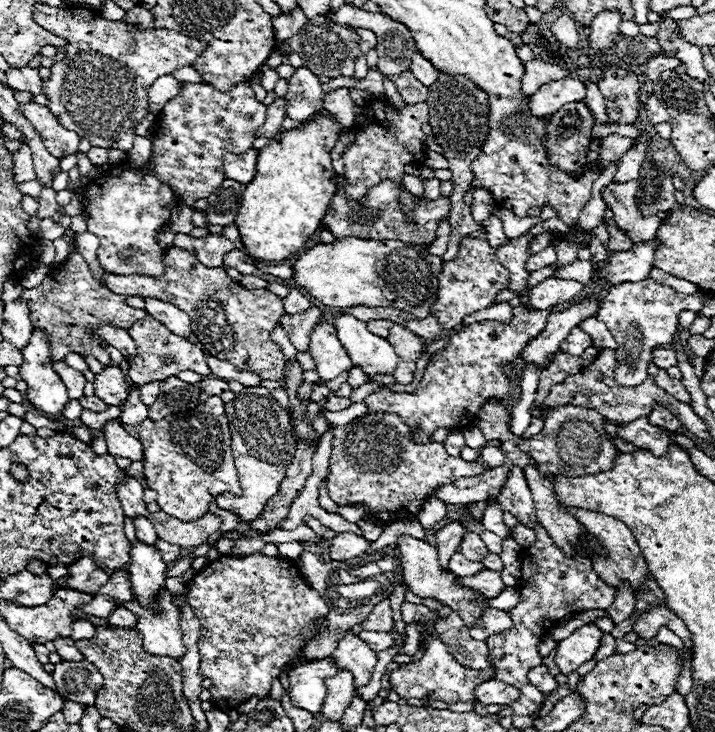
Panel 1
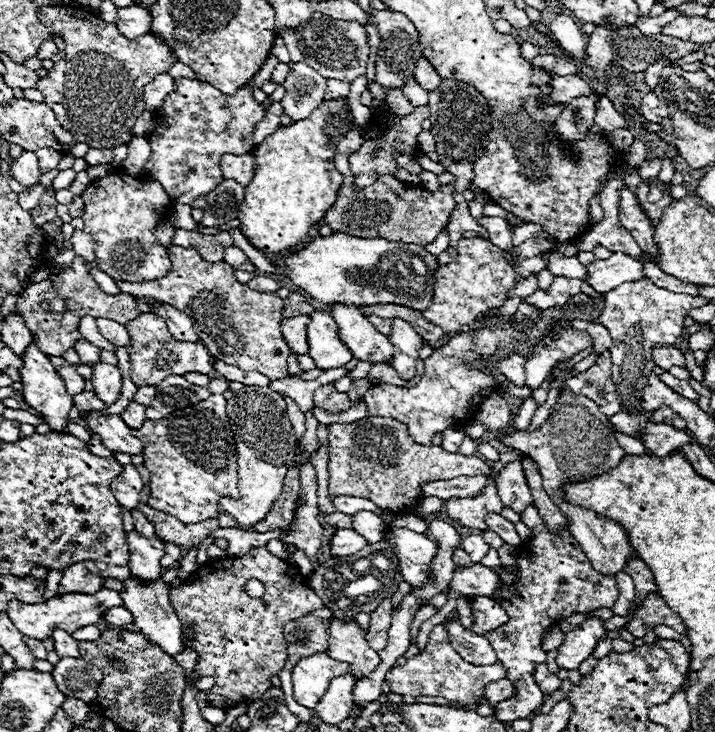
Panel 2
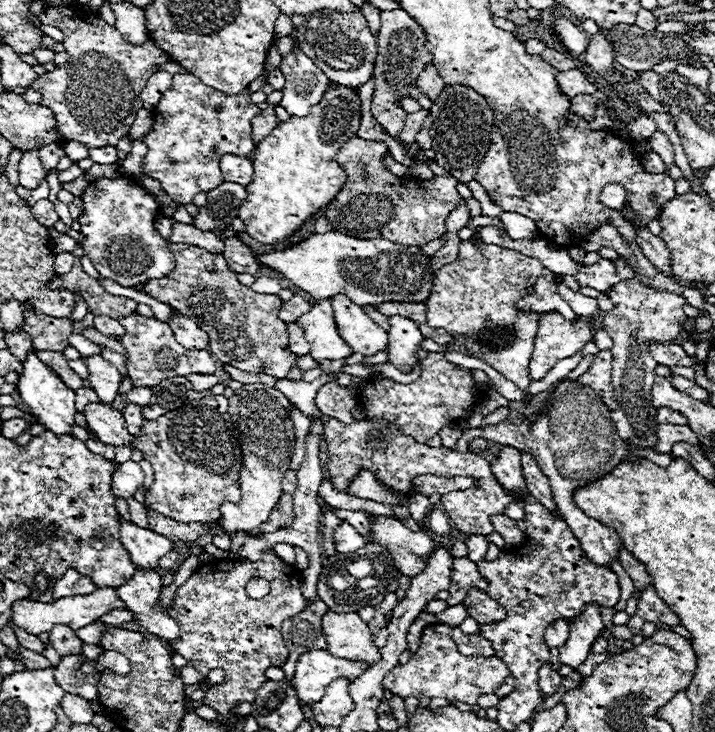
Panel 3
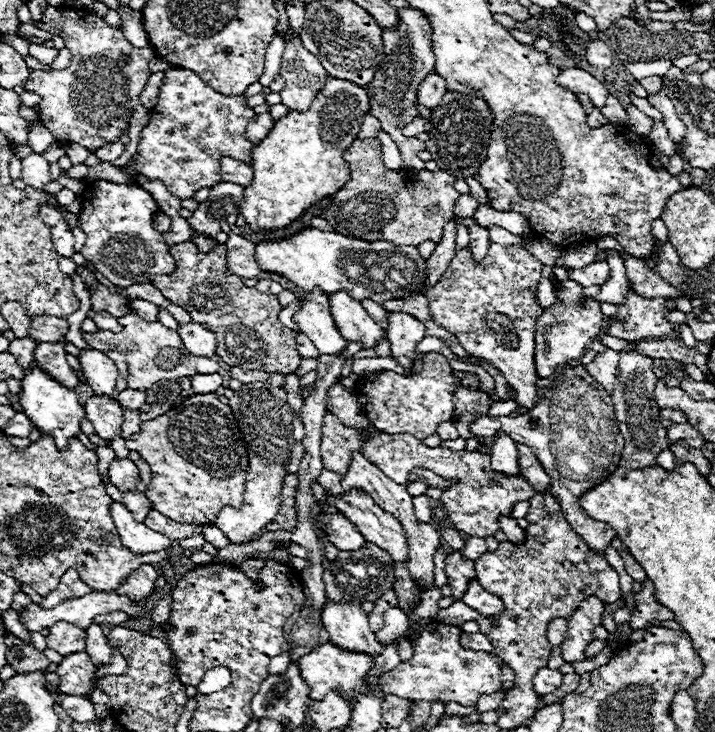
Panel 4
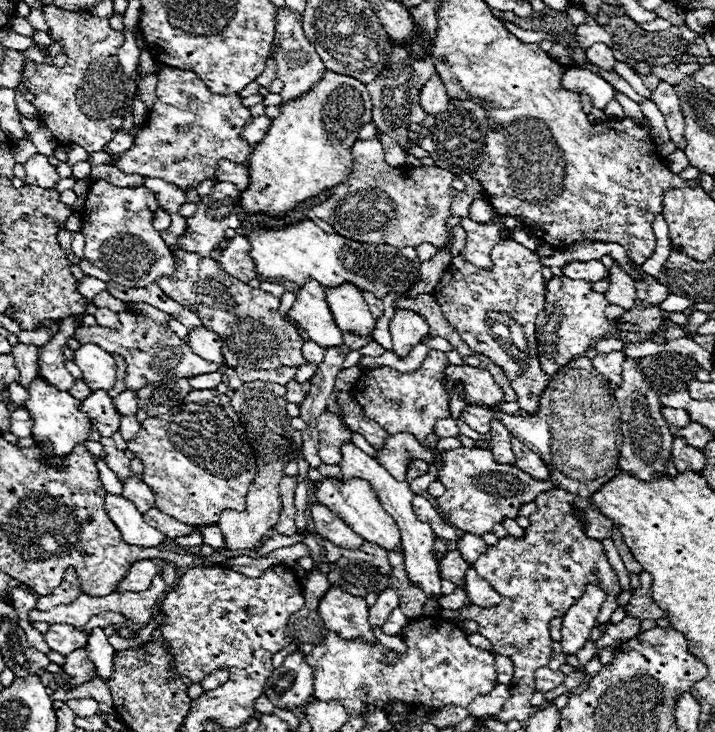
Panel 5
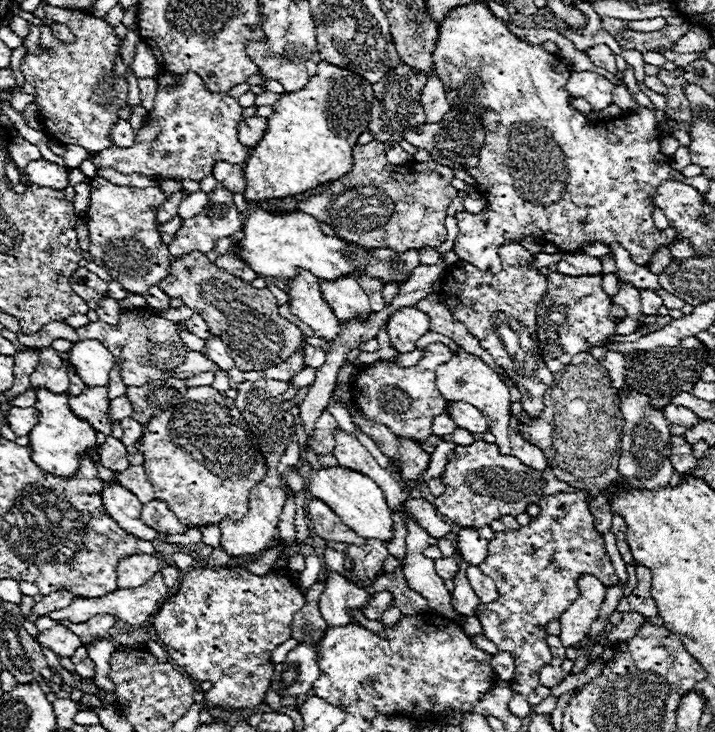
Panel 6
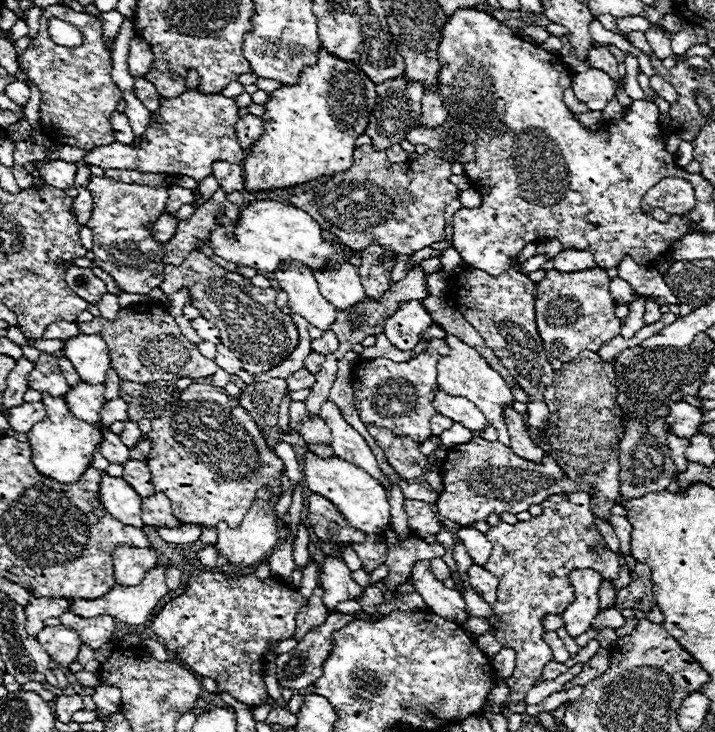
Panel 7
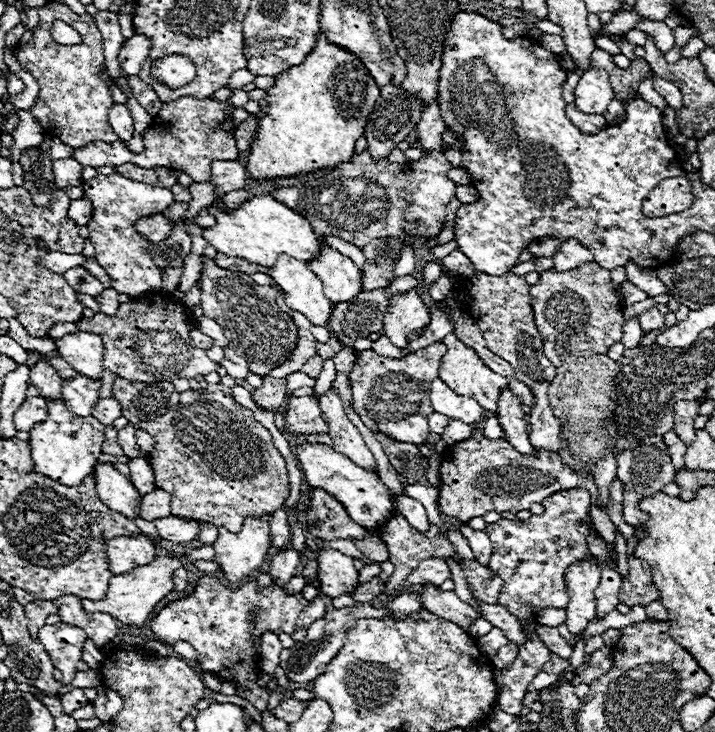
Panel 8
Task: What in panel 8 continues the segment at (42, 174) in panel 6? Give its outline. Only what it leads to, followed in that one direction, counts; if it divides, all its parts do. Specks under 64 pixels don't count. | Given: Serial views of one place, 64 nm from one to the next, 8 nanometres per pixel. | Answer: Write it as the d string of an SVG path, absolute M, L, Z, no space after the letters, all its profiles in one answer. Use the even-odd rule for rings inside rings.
M74 158L54 160L54 162L52 162L52 172L54 172L54 184L56 184L58 188L82 186L82 180L80 180L82 164L78 164Z

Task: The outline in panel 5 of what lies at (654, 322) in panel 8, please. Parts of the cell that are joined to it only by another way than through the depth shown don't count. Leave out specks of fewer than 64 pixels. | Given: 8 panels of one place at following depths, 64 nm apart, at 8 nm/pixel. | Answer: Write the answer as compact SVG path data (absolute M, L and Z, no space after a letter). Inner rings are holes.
M632 262L632 266L634 266L634 270L642 276L642 278L636 278L636 280L634 280L634 288L636 288L638 300L642 300L644 306L654 306L654 304L664 302L664 300L668 298L668 290L664 288L664 284L660 284L654 276L646 274L646 272L642 270L642 266L638 266L638 264L634 264L634 262Z

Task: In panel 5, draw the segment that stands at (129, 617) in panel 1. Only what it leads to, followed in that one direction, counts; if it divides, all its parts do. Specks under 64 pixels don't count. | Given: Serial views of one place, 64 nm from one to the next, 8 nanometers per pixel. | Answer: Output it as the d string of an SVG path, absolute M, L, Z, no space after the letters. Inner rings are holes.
M110 612L110 614L98 614L98 616L94 616L94 618L90 618L88 620L88 624L86 624L86 632L92 632L92 628L108 628L108 626L112 626L112 624L122 624L122 622L126 622L126 618L122 616L122 614L116 614L116 612Z

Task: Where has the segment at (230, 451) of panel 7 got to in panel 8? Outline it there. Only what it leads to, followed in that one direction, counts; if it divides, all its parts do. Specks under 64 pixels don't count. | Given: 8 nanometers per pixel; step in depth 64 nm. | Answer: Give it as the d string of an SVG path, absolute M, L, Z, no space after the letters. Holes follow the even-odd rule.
M212 384L200 390L186 390L180 394L180 402L164 416L144 422L142 428L154 436L156 446L148 454L148 462L156 476L156 488L166 490L172 496L172 514L184 520L210 522L214 526L226 526L230 532L238 532L246 516L272 514L284 504L290 492L286 462L272 444L270 432L254 420L252 410L240 406L222 384Z

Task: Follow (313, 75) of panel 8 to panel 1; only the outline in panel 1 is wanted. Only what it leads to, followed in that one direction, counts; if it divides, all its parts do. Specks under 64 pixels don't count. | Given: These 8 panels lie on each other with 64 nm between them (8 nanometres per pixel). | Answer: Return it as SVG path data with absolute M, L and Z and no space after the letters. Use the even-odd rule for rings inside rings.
M324 112L316 118L316 122L304 122L302 130L284 130L270 140L268 146L260 148L258 162L256 162L256 176L250 184L244 186L244 198L236 216L234 226L240 232L244 252L260 262L282 262L294 256L306 240L320 228L326 208L336 194L336 184L332 182L334 168L330 160L330 150L340 138L342 128Z

